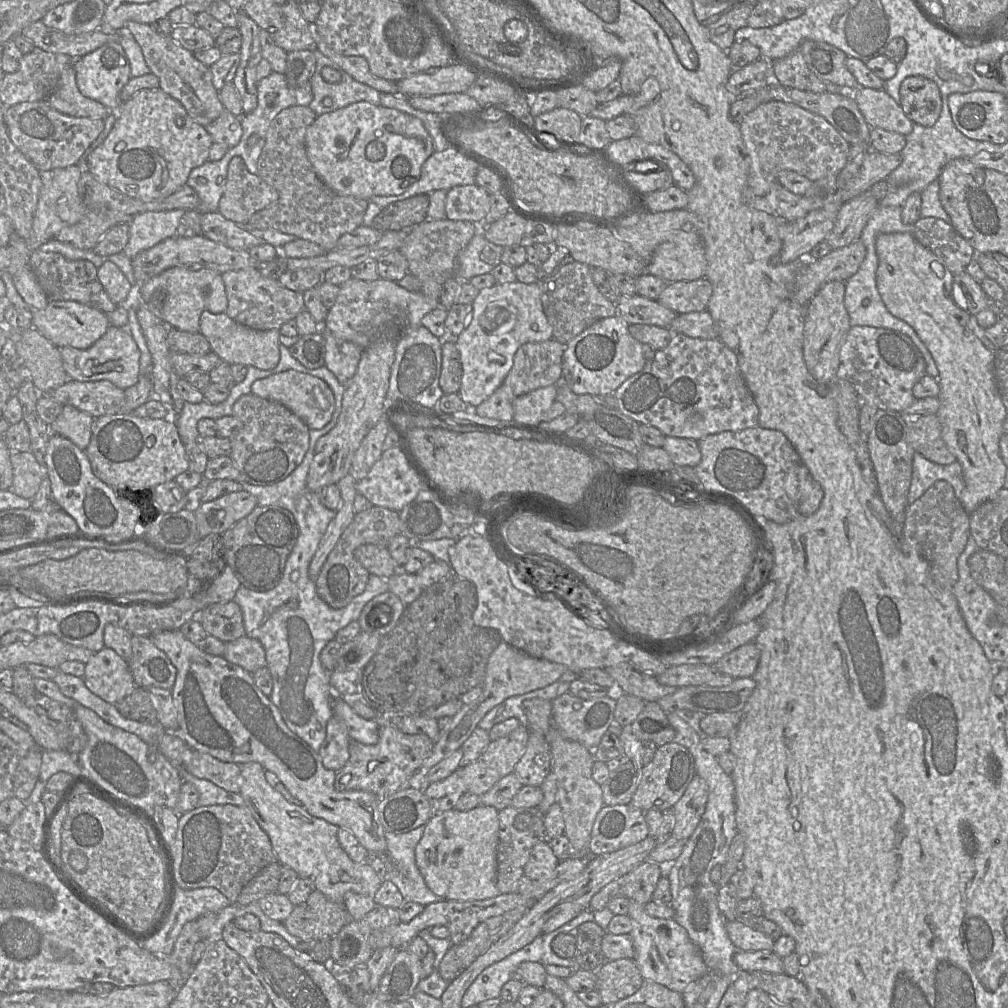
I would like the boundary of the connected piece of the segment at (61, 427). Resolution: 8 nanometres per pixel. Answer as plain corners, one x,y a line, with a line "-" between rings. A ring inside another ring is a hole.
64,405
60,415
49,427
52,434
69,439
85,451
91,440
94,419
74,406

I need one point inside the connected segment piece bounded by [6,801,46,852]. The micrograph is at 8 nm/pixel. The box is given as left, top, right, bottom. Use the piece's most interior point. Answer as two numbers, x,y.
28,826

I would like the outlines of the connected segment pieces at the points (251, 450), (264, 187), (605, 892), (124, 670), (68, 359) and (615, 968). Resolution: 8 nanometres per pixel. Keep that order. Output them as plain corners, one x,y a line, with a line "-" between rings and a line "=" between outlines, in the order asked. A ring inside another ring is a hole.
250,393
235,402
232,415
243,423
243,428
231,439
230,457
244,477
244,482
254,485
278,483
302,462
309,448
310,429
288,408
=
235,156
229,162
224,192
218,211
240,226
247,226
252,215
273,205
278,192
259,175
247,169
243,159
=
644,861
631,872
604,886
592,897
588,909
592,912
603,910
615,897
625,897
645,905
651,901
657,883
663,875
658,863
=
109,647
94,653
85,665
86,686
106,702
116,704
136,687
127,661
=
110,325
91,347
79,349
67,346
60,348
60,353
69,379
84,382
108,380
125,390
135,385
140,378
140,350
127,328
=
622,958
605,961
597,974
597,991
602,1004
610,1005
639,990
643,977
636,961
632,958

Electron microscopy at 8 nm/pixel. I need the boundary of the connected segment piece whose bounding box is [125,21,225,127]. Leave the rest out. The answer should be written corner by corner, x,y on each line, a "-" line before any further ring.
129,21
125,26
139,44
151,73
158,77
159,89
179,101
190,118
206,127
221,115
225,107
213,86
210,68
196,59
193,52
180,46
171,36
157,33
150,24

